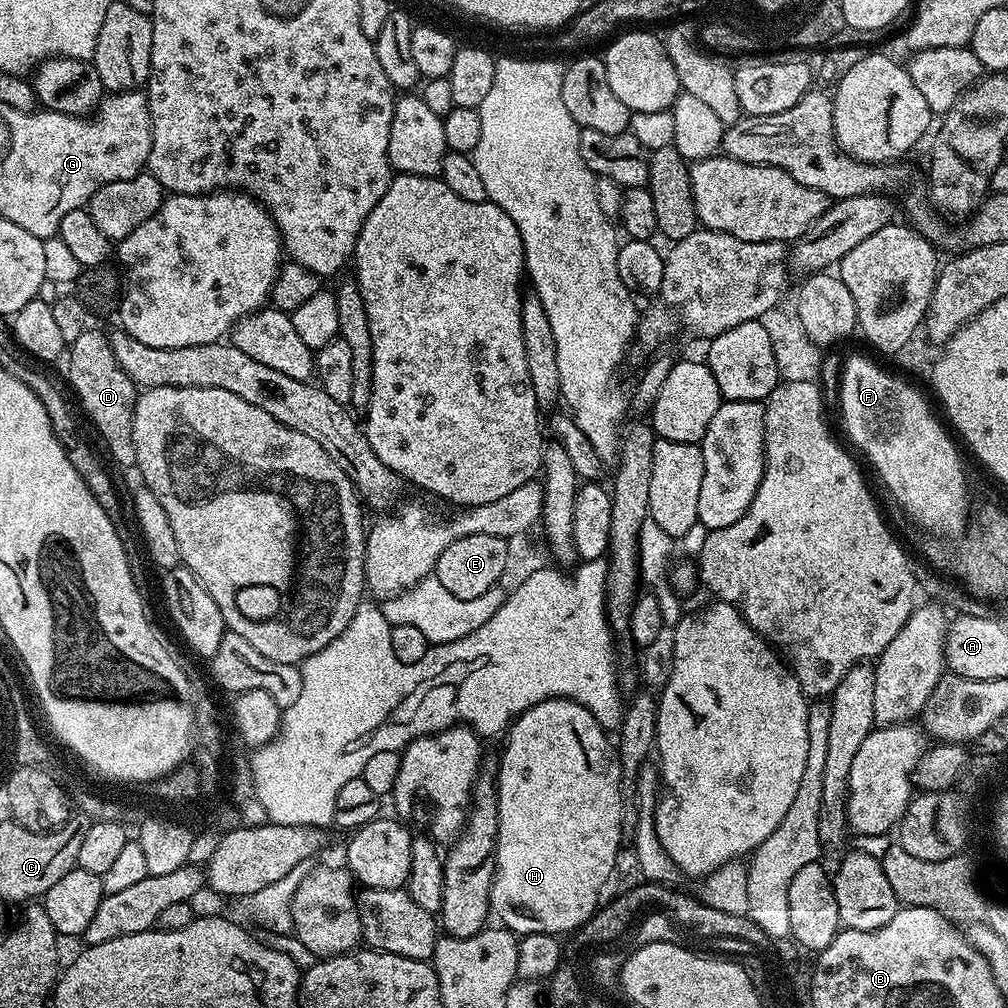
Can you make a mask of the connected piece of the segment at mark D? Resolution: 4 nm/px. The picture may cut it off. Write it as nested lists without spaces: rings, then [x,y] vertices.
[[[85,330],[82,334],[78,334],[78,338],[74,338],[72,344],[67,345],[68,380],[72,383],[72,388],[76,391],[76,396],[80,399],[80,404],[84,407],[85,414],[92,419],[92,424],[100,431],[101,438],[109,444],[109,454],[122,467],[131,469],[136,463],[136,451],[132,445],[132,415],[136,405],[138,386],[126,374],[126,370],[122,370],[122,366],[118,366],[118,362],[112,353],[112,347],[108,344],[108,336],[105,333],[92,331]]]

